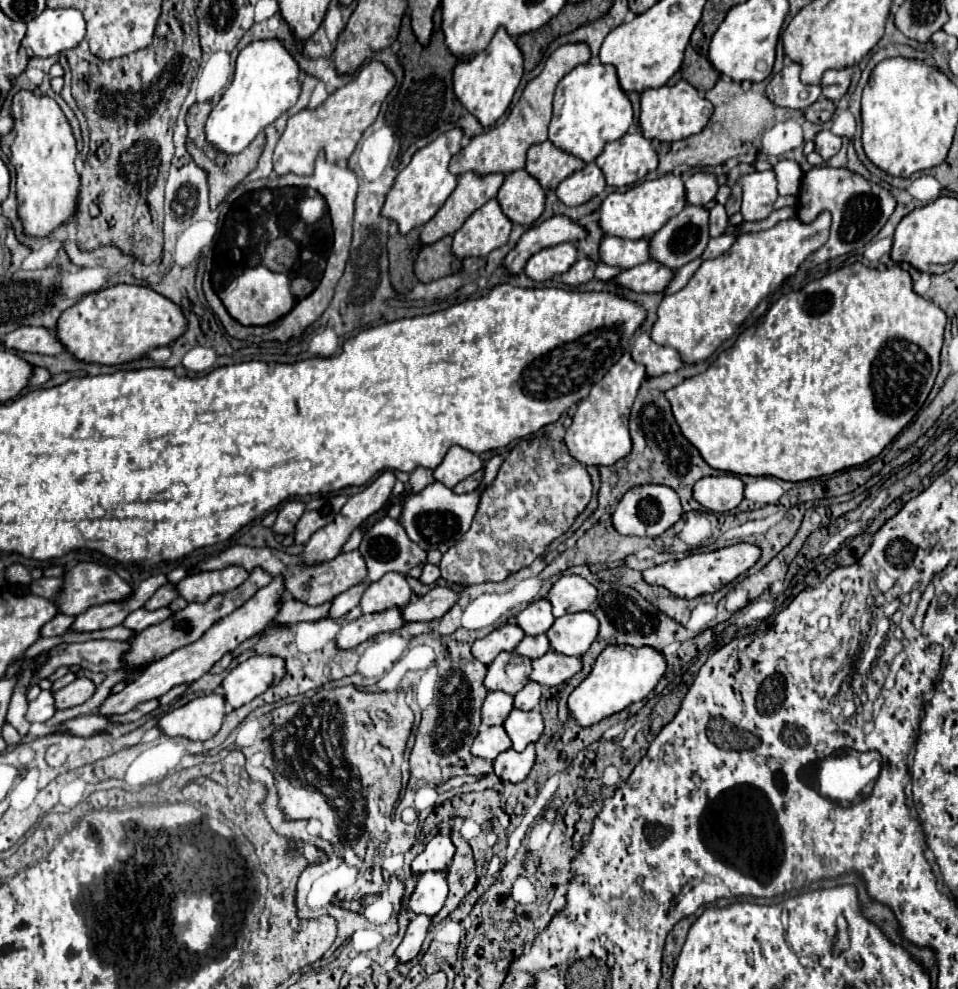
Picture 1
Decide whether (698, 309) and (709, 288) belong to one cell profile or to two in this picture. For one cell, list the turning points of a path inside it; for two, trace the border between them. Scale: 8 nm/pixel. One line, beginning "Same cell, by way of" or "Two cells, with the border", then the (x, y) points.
Same cell, by way of (700, 310)

